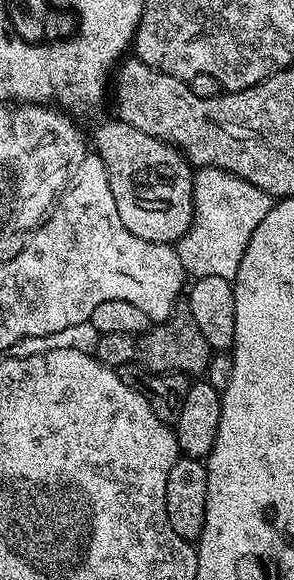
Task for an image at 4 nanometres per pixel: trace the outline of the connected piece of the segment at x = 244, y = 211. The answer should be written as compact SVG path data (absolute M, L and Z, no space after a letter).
M219 168L194 172L194 221L190 231L177 241L176 251L187 277L215 276L233 282L240 270L240 258L264 214L272 210L275 197L256 194L243 180Z

